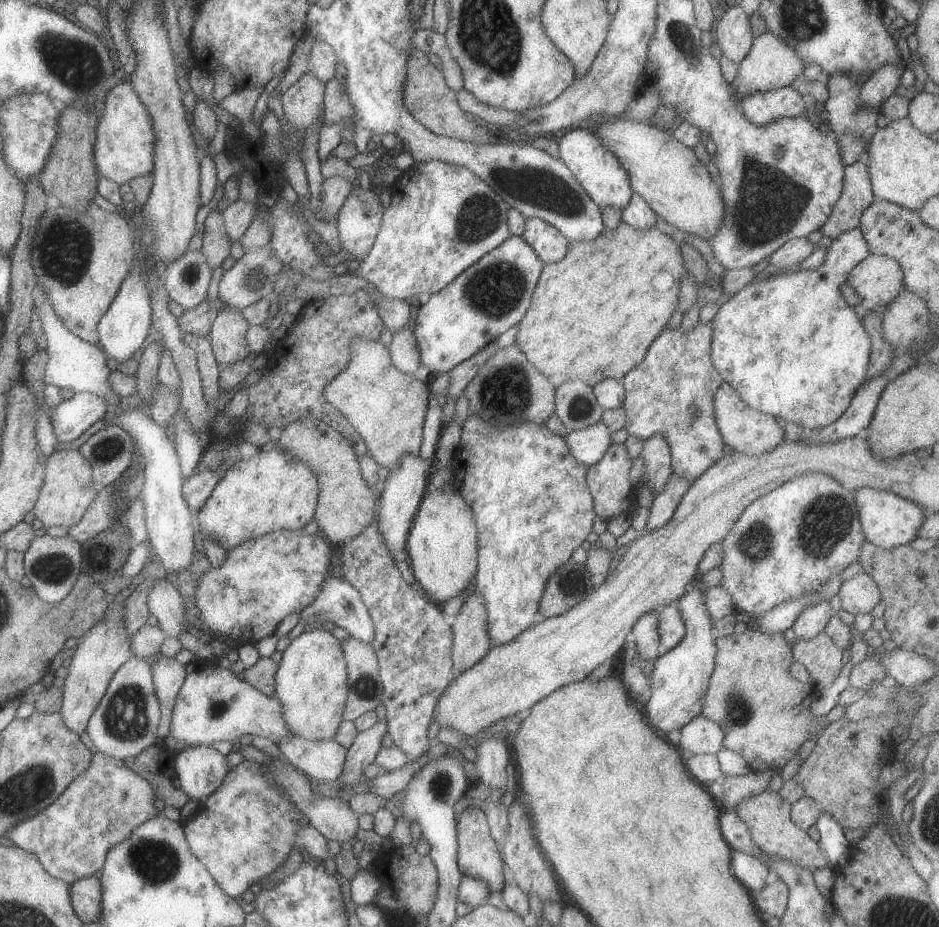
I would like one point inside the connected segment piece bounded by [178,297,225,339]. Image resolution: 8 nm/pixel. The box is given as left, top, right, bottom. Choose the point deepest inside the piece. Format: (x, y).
(197, 321)

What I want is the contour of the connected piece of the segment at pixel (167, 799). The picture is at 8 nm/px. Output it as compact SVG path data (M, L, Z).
M158 737L156 742L148 746L142 754L138 754L136 758L126 758L123 761L130 770L152 784L156 797L162 798L165 806L181 809L190 798L176 783L174 760L175 754L168 754L164 748L164 742Z

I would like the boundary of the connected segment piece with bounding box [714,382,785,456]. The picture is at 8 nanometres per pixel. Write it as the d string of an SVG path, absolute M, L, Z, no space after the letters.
M723 382L714 394L714 418L724 444L728 444L732 450L740 454L760 456L785 441L784 430L780 426L779 419L750 408L728 382Z

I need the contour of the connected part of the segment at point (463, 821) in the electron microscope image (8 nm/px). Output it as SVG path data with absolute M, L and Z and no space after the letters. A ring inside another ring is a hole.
M472 806L466 808L460 818L456 818L456 832L458 832L456 834L458 841L457 861L462 874L474 876L474 878L486 882L490 888L490 893L501 892L506 883L503 856L499 842L494 841L490 834L490 826L488 826L484 811Z

